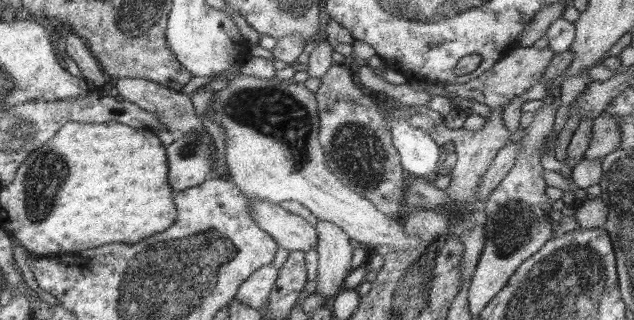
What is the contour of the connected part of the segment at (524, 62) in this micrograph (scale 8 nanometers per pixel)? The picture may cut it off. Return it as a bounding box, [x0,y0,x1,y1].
[442,46,555,110]

